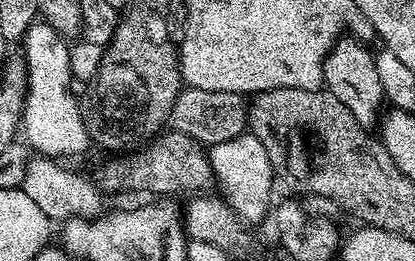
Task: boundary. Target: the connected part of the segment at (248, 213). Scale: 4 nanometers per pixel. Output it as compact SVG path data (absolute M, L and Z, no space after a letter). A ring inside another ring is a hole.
M247 131L236 139L228 139L224 143L209 146L208 156L214 172L214 180L221 196L236 211L236 215L247 223L267 220L272 209L270 196L274 193L276 174L274 165L268 159L268 151L264 143L260 143L257 135Z

